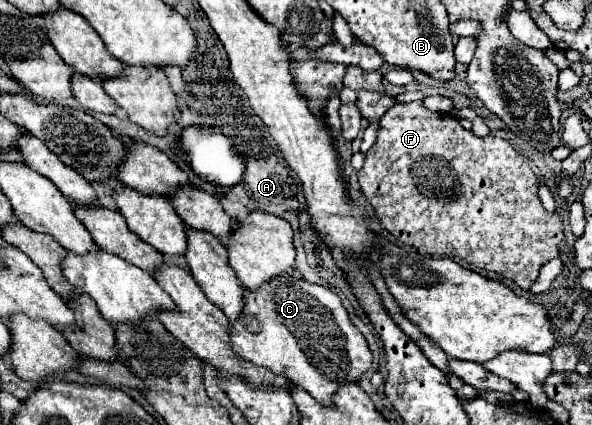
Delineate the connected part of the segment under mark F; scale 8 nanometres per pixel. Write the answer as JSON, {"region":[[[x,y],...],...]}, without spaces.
{"region":[[[422,101],[396,103],[384,113],[376,143],[358,171],[358,183],[368,203],[376,209],[382,227],[402,243],[416,247],[420,255],[456,257],[510,277],[522,289],[528,289],[538,279],[538,271],[546,261],[560,255],[560,243],[564,241],[562,217],[558,211],[548,213],[542,207],[536,175],[526,159],[508,141],[494,135],[476,137],[456,117],[428,111]]]}

